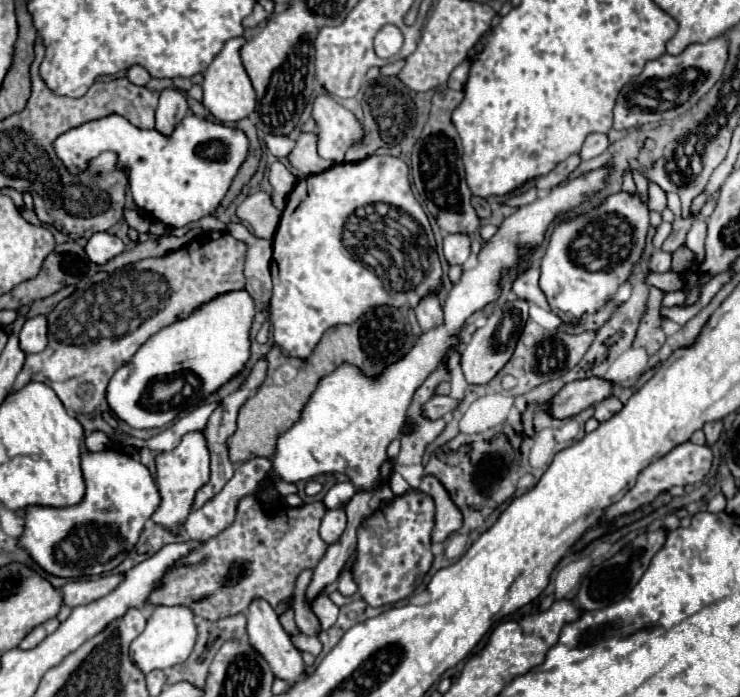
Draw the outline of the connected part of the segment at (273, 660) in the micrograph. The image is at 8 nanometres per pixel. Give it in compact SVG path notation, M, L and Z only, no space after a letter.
M257 600L257 602L253 602L253 606L249 606L247 634L249 634L249 644L265 658L265 662L271 666L271 670L273 670L273 674L277 678L281 678L281 680L295 680L295 678L305 674L305 664L301 660L299 650L293 646L291 638L287 636L287 632L279 624L277 612L267 602Z

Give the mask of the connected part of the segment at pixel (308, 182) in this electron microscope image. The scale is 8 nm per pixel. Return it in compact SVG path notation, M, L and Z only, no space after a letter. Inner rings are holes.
M369 156L355 164L335 164L333 168L309 178L299 176L273 238L271 274L271 316L275 344L283 354L301 360L307 360L313 354L325 330L339 324L353 324L371 308L381 306L381 292L385 292L389 296L389 304L399 310L413 310L423 298L437 296L441 290L443 268L437 256L429 218L411 192L407 164L393 156ZM365 254L375 254L375 258L379 258L385 270L383 276L377 276L375 270L367 268L367 264L361 260Z

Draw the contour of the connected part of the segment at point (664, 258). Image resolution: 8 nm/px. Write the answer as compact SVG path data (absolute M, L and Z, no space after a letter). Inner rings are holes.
M655 252L653 260L649 264L649 270L653 270L653 272L669 272L671 270L671 254Z

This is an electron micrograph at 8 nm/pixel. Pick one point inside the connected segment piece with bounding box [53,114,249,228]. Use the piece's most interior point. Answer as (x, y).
(169, 184)

